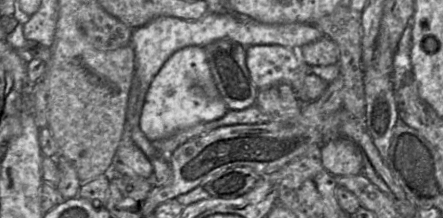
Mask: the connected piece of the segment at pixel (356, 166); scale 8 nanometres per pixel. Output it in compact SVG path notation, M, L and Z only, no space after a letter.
M337 137L321 145L321 163L334 177L357 175L363 171L360 150L344 137Z

